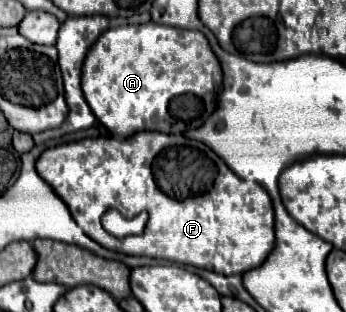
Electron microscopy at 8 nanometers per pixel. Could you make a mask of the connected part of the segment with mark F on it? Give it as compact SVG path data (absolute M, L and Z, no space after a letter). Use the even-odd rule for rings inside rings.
M138 132L128 140L106 136L84 138L80 142L48 148L38 158L36 170L68 204L78 226L104 248L132 256L166 258L226 276L244 274L262 266L274 250L274 208L268 192L256 182L240 180L206 144L188 140L184 134ZM108 209L116 209L125 217L134 217L142 210L148 210L150 220L146 232L122 240L112 238L104 228L100 228L100 216Z

